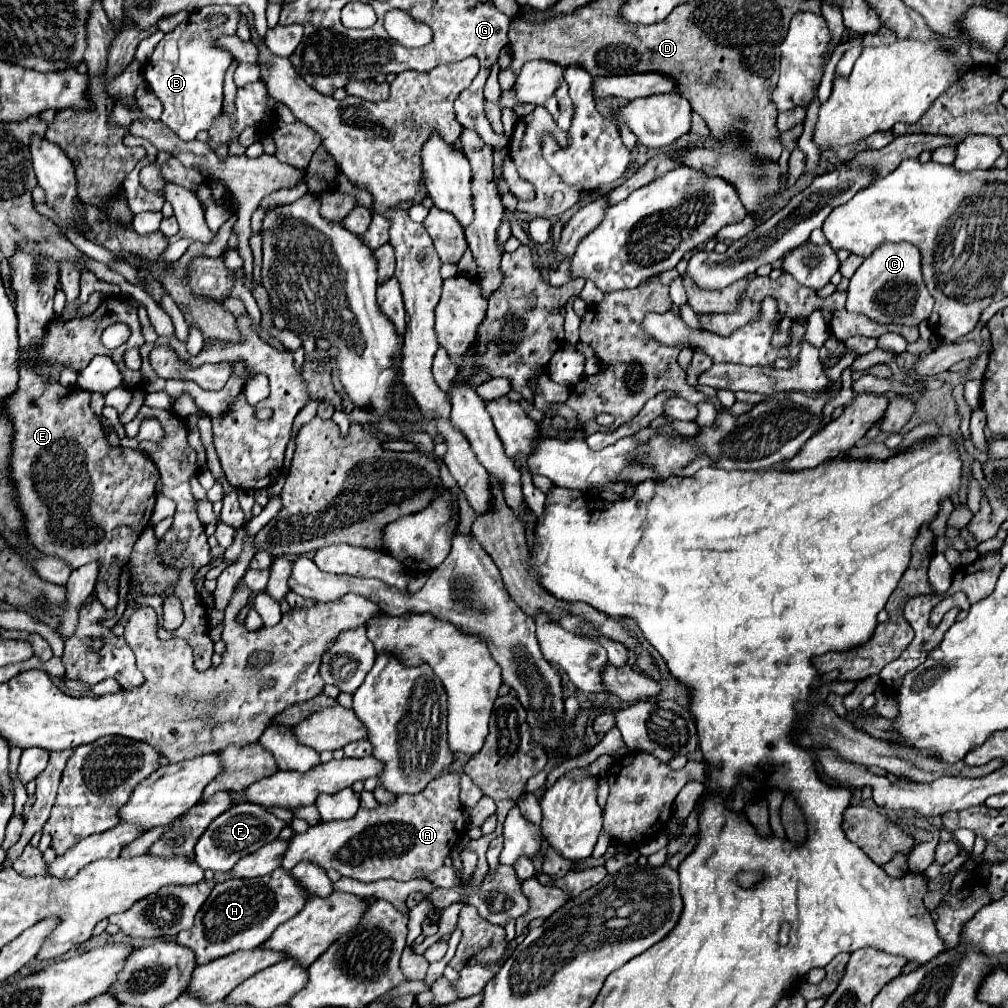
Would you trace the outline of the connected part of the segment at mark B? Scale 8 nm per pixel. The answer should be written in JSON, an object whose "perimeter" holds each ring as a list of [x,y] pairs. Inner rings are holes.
{"perimeter":[[[206,6],[194,14],[188,16],[186,22],[182,22],[174,32],[166,34],[164,40],[154,50],[152,58],[148,60],[144,68],[144,78],[152,92],[158,96],[158,100],[164,106],[162,122],[182,140],[194,140],[200,130],[208,130],[214,124],[214,118],[222,112],[222,86],[224,86],[224,74],[228,66],[232,64],[232,54],[220,48],[214,48],[210,38],[220,34],[236,34],[236,24],[240,18],[240,10],[236,6]],[[212,14],[224,14],[226,22],[216,26],[208,18]],[[168,40],[174,40],[178,44],[178,58],[168,60],[164,56],[164,44]]]}

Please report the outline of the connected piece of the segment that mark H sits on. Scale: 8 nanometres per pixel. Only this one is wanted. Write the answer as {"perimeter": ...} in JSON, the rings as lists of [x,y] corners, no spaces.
{"perimeter":[[[282,868],[254,880],[226,880],[214,886],[212,894],[198,910],[194,926],[180,932],[176,942],[196,954],[196,964],[206,964],[238,950],[252,950],[268,940],[282,922],[296,916],[306,900],[308,896],[300,884]]]}

